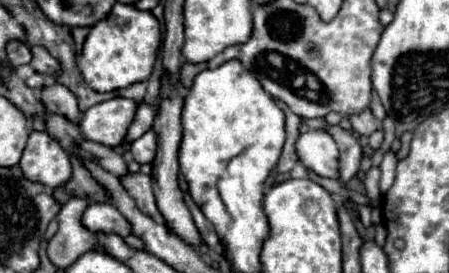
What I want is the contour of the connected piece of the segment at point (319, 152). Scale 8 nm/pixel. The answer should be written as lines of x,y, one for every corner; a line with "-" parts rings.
325,129
301,133
297,137
295,151
303,167
307,167
309,171
321,177
331,177
331,179
337,177
339,151
337,151
337,143

